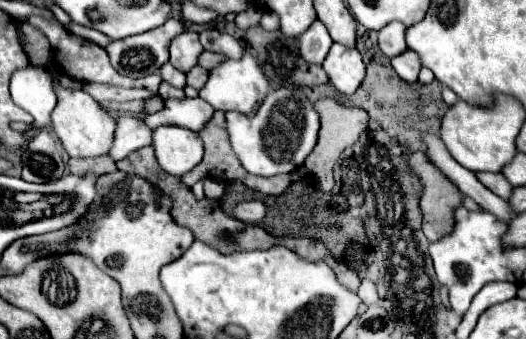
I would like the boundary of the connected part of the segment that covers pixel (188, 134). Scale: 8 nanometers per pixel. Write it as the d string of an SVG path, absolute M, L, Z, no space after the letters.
M164 125L152 133L154 155L162 171L182 177L202 161L202 141L190 129Z

